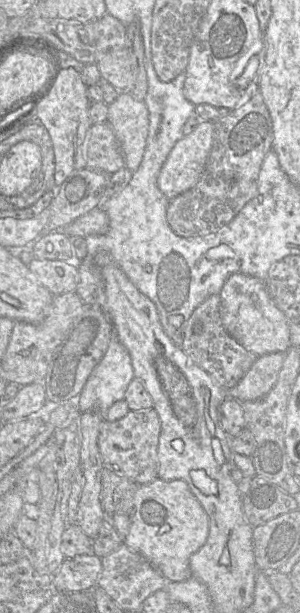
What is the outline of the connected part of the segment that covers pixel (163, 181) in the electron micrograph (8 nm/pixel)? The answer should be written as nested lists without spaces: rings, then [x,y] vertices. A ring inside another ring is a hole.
[[[201,121],[191,134],[183,136],[173,147],[157,180],[160,191],[169,200],[189,190],[198,182],[211,150],[213,127],[213,121]]]

